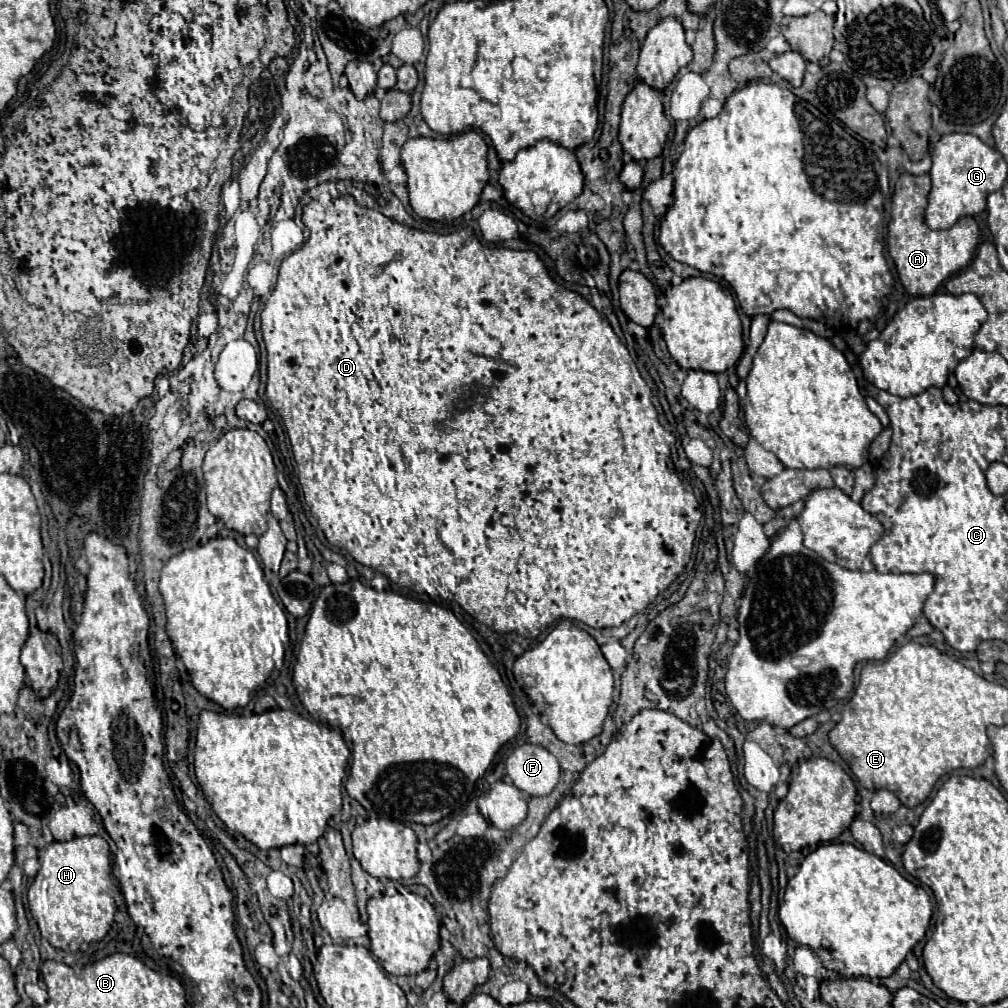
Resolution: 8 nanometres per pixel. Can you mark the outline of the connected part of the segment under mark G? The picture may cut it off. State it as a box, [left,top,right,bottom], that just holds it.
[925,134,1007,230]

